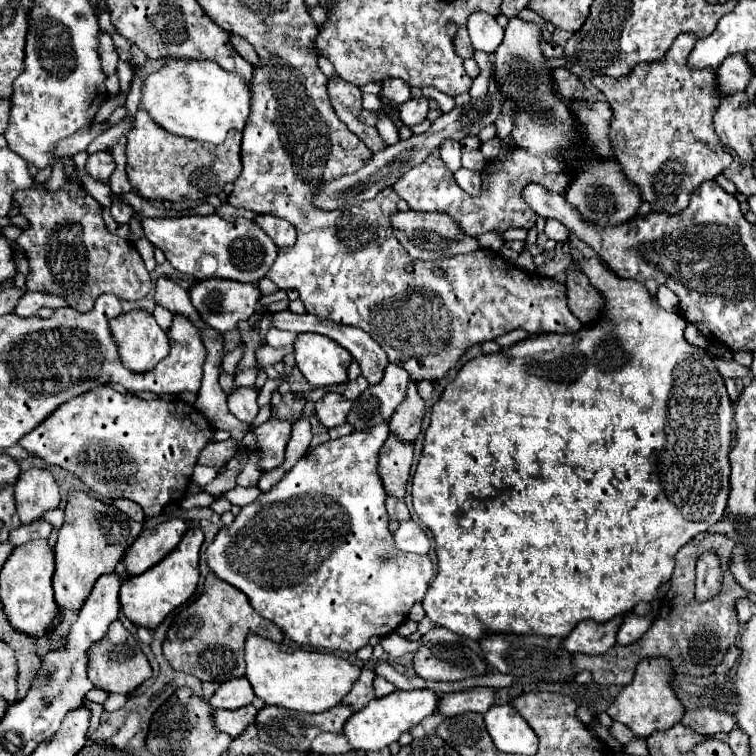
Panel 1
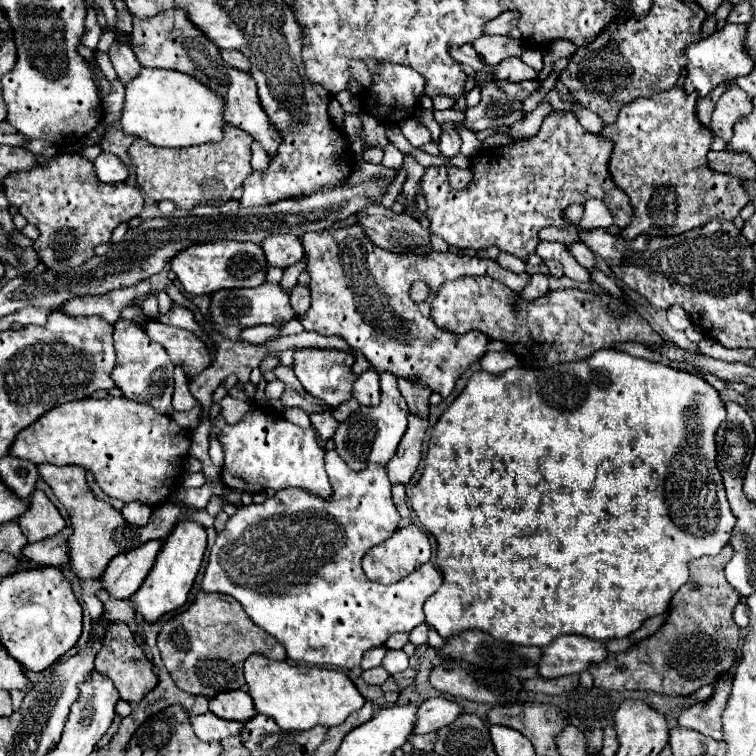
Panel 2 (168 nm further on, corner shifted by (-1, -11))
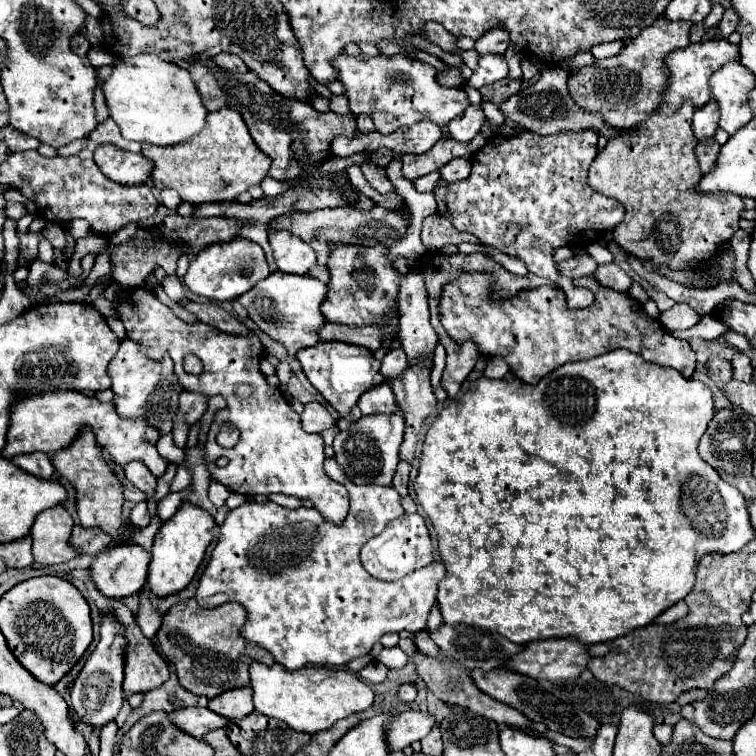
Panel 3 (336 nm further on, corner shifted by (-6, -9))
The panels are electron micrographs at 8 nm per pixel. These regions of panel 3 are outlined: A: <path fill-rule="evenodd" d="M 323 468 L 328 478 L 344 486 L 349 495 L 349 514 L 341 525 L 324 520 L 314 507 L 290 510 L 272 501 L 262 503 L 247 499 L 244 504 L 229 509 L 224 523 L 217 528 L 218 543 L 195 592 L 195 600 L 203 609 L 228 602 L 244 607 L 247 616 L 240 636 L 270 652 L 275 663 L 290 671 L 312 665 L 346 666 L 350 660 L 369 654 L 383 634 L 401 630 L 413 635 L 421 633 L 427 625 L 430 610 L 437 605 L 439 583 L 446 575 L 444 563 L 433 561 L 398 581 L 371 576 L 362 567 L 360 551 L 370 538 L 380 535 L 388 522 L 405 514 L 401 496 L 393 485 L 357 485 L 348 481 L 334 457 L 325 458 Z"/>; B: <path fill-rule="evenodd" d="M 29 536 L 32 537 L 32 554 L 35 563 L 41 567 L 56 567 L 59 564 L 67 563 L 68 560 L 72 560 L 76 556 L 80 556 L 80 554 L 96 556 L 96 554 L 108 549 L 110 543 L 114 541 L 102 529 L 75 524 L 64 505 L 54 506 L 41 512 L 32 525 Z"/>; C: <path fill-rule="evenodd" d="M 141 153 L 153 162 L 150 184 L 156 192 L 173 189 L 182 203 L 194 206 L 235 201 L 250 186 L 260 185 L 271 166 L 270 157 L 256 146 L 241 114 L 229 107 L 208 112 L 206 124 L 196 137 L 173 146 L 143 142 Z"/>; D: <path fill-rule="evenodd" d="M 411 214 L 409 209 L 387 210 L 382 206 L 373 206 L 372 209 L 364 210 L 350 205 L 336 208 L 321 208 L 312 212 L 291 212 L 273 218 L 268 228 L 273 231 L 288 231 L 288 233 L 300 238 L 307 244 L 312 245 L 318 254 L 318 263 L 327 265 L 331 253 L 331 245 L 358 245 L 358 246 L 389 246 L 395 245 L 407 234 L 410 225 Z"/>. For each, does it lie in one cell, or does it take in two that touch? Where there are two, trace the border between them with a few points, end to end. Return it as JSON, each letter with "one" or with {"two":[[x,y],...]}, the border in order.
{"A":"one","B":{"two":[[75,524],[71,530],[70,542],[81,553]]},"C":"one","D":"one"}

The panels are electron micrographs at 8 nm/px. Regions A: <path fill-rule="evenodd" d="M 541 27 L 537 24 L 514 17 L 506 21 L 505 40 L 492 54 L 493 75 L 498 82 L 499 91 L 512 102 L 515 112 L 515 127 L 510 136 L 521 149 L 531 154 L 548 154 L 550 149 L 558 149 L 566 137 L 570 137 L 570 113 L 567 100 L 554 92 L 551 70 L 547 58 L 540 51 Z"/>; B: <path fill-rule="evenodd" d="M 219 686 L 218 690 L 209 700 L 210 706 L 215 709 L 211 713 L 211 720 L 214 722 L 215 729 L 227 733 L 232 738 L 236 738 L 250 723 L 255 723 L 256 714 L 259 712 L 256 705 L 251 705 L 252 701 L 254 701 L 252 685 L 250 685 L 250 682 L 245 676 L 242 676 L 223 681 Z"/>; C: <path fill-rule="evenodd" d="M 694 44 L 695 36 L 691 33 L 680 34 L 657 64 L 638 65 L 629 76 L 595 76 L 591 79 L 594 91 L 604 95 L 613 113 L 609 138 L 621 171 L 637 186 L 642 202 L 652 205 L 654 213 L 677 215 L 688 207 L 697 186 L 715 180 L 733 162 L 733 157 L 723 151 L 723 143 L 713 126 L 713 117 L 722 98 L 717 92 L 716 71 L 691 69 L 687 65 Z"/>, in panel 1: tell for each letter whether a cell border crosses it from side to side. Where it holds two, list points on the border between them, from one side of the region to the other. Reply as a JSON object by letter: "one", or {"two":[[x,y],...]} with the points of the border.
{"A":"one","B":{"two":[[250,704],[234,709],[217,708],[215,710]]},"C":"one"}

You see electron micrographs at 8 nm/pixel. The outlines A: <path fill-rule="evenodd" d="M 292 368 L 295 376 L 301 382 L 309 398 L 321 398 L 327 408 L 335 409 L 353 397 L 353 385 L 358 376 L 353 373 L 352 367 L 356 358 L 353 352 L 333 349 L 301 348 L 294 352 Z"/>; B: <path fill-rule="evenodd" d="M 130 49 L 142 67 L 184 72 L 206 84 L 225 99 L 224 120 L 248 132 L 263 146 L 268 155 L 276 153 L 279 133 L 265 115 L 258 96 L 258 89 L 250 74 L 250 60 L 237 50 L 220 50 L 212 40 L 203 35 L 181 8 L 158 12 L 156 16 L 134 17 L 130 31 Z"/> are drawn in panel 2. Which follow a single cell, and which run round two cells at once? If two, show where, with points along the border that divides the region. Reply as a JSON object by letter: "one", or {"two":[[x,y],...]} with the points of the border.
{"A":"one","B":{"two":[[220,50],[220,56],[226,63],[249,72]]}}

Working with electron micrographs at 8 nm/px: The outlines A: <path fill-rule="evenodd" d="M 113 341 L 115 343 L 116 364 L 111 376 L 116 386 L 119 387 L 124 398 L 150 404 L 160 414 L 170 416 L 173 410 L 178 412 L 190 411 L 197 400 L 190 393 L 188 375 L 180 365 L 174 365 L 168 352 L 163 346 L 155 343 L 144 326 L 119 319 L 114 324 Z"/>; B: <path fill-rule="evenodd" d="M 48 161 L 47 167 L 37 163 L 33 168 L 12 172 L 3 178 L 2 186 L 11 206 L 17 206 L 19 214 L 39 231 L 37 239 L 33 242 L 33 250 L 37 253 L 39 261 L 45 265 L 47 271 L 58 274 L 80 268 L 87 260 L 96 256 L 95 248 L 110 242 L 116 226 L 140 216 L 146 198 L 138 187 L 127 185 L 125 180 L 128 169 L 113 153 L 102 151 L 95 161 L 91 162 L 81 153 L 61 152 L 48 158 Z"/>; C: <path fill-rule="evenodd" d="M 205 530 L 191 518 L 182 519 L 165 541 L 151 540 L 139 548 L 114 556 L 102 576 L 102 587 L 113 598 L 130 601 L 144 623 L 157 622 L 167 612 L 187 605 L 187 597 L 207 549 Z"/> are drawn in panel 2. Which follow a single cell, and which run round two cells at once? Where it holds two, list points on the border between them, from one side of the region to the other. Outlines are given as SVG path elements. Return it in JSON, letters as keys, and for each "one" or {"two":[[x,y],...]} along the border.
{"A":{"two":[[175,365],[172,369],[173,392],[170,401],[173,409]]},"B":{"two":[[93,162],[95,175],[104,183],[124,181]]},"C":{"two":[[164,541],[150,571],[128,599]]}}

